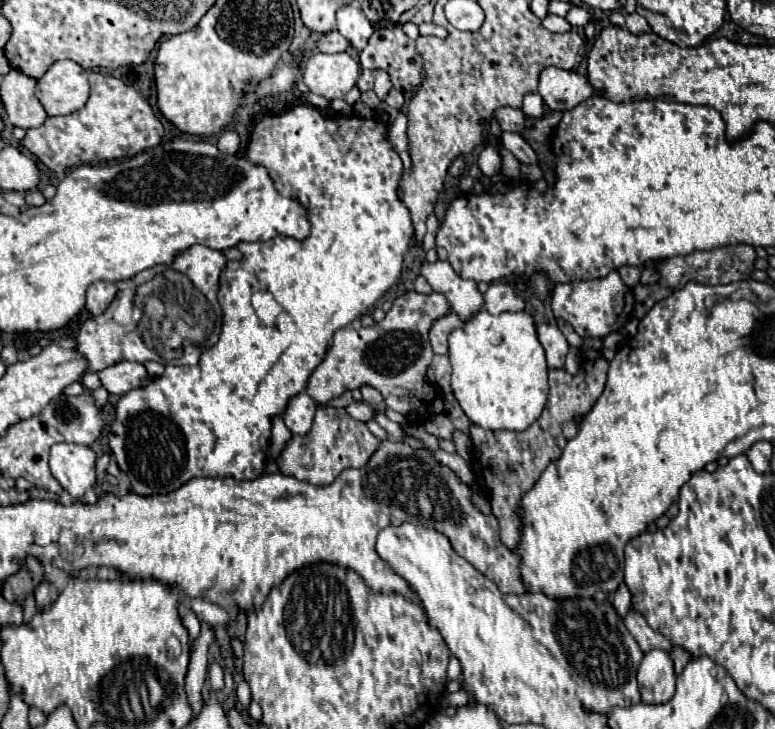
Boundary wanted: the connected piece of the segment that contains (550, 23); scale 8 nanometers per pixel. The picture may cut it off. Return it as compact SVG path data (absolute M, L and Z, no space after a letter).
M548 14L548 16L542 20L542 26L544 26L546 30L550 30L550 32L568 32L568 30L572 28L564 18L552 16L552 14Z

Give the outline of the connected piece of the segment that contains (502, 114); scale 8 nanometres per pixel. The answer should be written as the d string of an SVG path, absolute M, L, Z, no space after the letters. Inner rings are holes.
M508 106L498 108L494 112L494 116L496 116L500 128L506 130L506 132L518 132L520 134L526 126L526 116L524 116L522 108L508 108Z

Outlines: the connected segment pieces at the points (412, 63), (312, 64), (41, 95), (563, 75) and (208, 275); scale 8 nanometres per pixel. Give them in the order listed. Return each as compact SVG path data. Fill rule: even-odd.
M388 26L388 28L378 28L372 38L368 40L368 46L360 52L360 64L362 68L370 68L370 70L384 70L388 72L392 86L396 90L402 92L414 92L424 80L426 80L426 72L422 66L422 56L416 50L416 42L410 40L404 32L402 26Z
M346 52L312 54L304 66L304 84L328 100L344 98L360 76L360 64Z
M58 60L36 84L36 98L48 116L68 116L90 96L88 72L74 60Z
M544 68L538 82L538 92L550 110L566 112L574 108L586 98L600 94L596 86L588 80L588 76L578 74L576 70L562 70L562 68Z
M198 244L180 254L172 264L174 270L186 274L192 280L192 284L210 300L214 308L218 308L218 282L224 266L226 256L222 252Z

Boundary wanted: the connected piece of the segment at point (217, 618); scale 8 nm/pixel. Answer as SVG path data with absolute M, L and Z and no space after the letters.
M192 598L190 608L194 610L194 614L198 616L200 622L208 622L208 624L216 624L216 626L228 626L230 624L228 612L222 610L220 606L204 600L204 598Z

